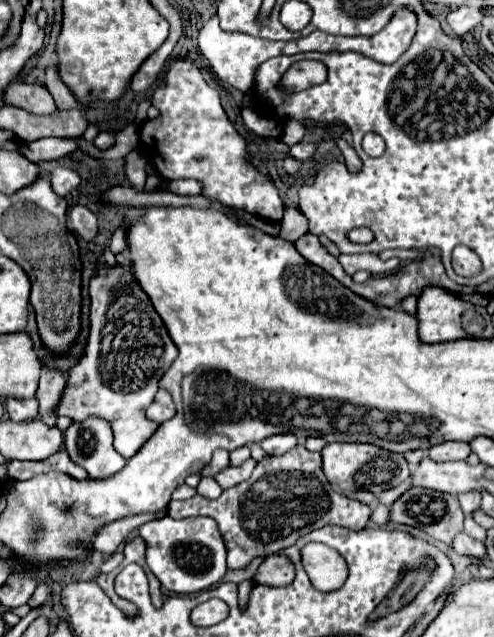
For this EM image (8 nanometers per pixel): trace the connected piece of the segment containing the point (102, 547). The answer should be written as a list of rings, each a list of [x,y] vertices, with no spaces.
[[[159,511],[159,513],[156,513],[155,515],[139,514],[135,515],[135,517],[121,519],[121,521],[113,521],[113,523],[109,523],[109,525],[105,525],[105,527],[97,533],[99,537],[95,537],[93,549],[111,555],[111,553],[117,551],[117,547],[119,547],[119,545],[121,545],[121,543],[123,543],[123,541],[125,541],[139,525],[143,525],[145,521],[161,519],[165,515],[166,511]]]

